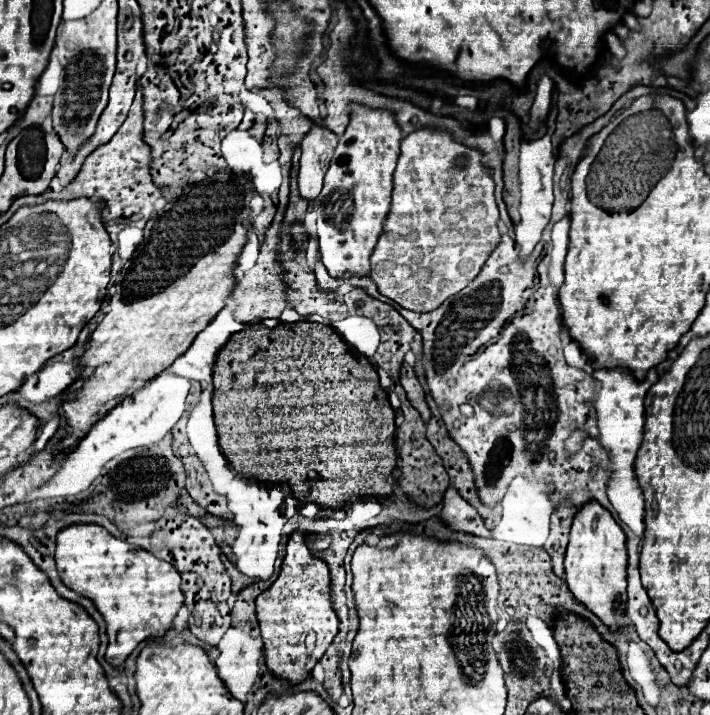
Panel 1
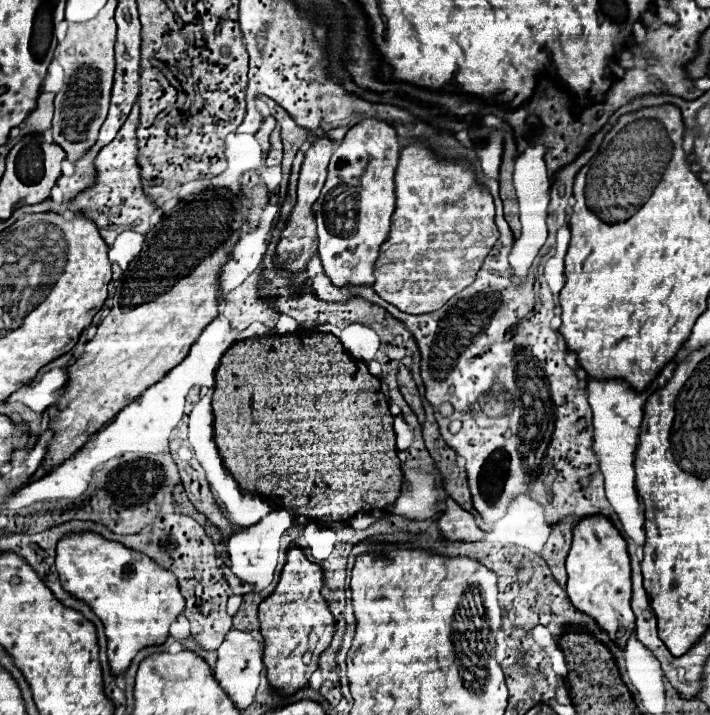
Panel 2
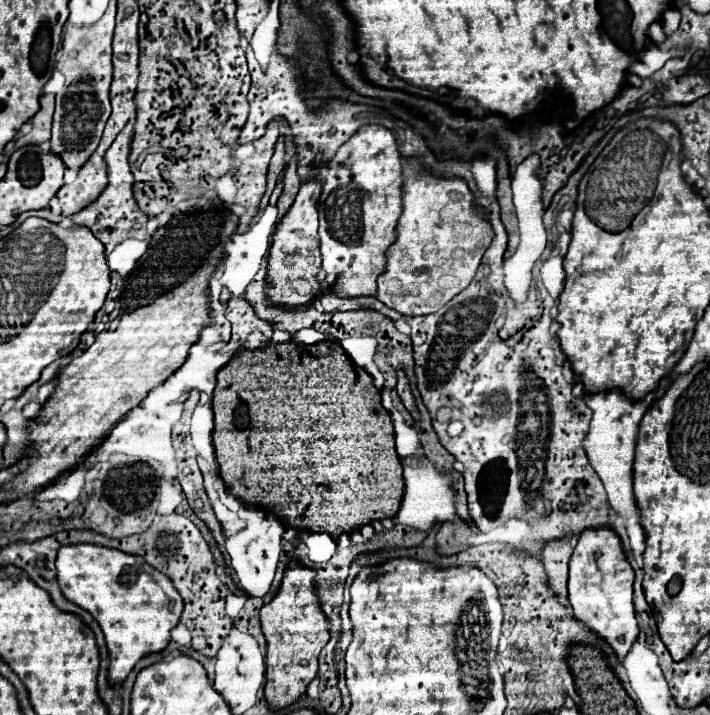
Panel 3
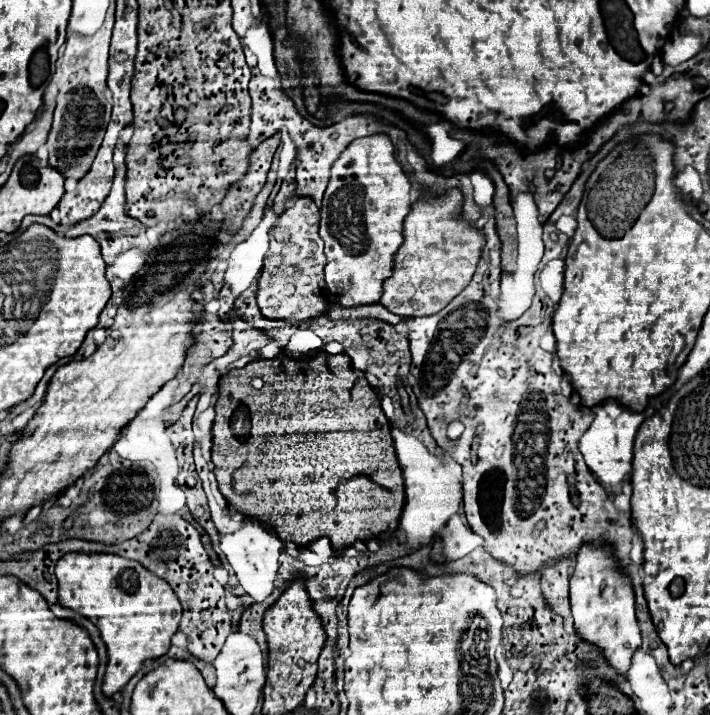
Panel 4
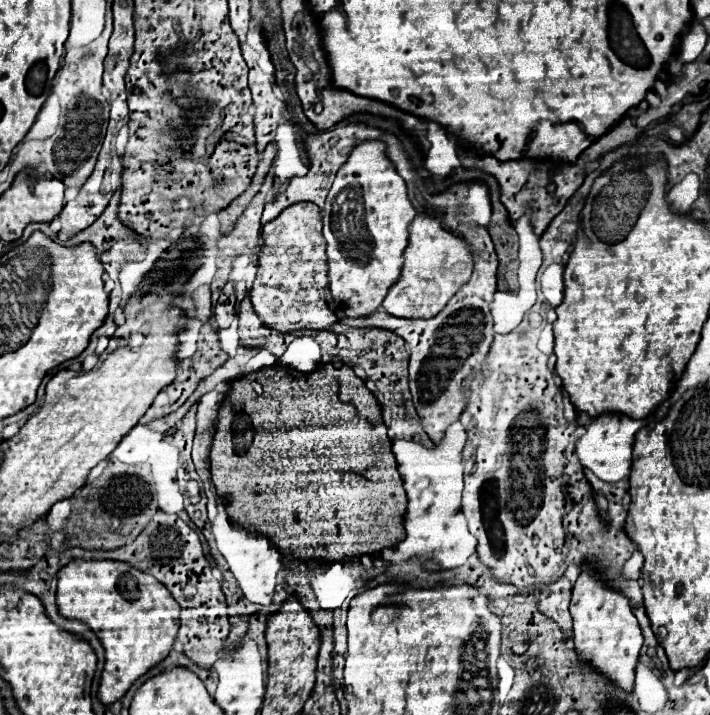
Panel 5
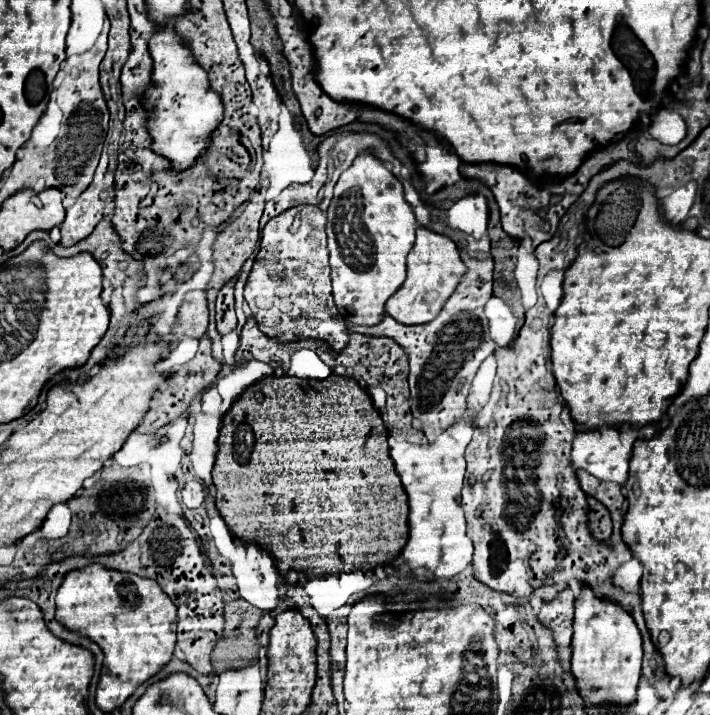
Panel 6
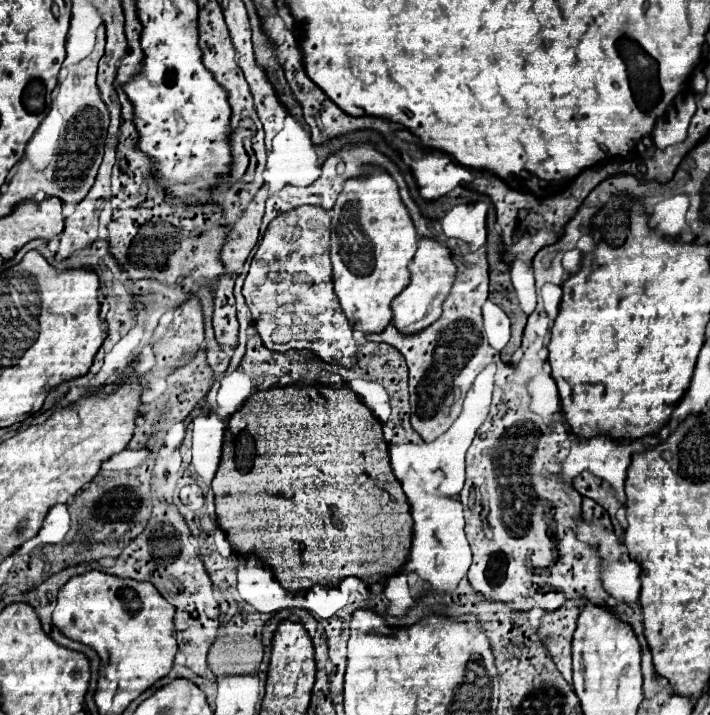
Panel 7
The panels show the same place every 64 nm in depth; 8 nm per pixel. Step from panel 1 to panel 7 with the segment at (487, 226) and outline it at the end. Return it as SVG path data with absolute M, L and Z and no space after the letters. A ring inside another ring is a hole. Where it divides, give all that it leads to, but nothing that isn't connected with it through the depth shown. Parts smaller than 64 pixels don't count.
M422 238L418 242L418 250L416 250L414 260L410 264L410 272L412 272L412 282L392 302L394 324L406 336L412 336L412 334L418 334L418 332L426 330L430 324L434 324L440 318L442 304L444 304L444 300L446 300L446 296L452 288L452 282L454 282L456 266L452 264L450 252L444 248L444 244L440 244L436 240Z

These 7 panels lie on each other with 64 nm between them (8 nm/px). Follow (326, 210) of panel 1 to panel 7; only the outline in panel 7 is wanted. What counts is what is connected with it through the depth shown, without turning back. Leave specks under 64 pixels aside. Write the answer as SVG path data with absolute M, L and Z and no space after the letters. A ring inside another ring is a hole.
M368 166L368 176L348 180L344 192L338 196L332 216L332 280L334 292L342 310L352 324L352 330L362 334L384 332L392 322L392 300L408 286L408 264L416 252L416 228L400 200L396 182L380 168Z

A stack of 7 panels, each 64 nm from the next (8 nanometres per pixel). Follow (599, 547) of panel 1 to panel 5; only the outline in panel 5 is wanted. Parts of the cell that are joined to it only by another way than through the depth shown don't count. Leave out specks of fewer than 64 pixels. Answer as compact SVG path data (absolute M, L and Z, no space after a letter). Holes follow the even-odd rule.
M582 568L570 602L570 614L574 618L574 650L578 660L590 664L592 670L602 674L608 682L616 684L624 692L632 692L634 688L634 672L640 658L642 648L642 632L636 616L628 604L628 598L620 592L612 592L604 588L588 568Z

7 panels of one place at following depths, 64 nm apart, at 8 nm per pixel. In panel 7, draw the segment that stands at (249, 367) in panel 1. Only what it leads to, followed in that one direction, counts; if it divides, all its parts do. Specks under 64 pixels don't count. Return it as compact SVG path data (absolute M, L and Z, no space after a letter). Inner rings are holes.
M288 386L288 388L270 388L264 392L254 392L248 404L244 404L244 408L230 418L226 440L224 440L224 450L222 450L222 460L212 480L212 490L216 494L218 526L226 532L232 552L240 556L254 554L264 566L270 566L274 578L290 594L308 592L316 584L336 586L348 576L356 576L366 586L372 586L372 584L382 582L384 578L400 574L410 554L412 516L410 516L408 500L400 488L400 482L390 470L390 456L388 456L388 446L384 444L382 424L372 416L372 412L358 400L358 396L348 386L342 390L334 390L330 386L318 386L318 388L316 386L310 386L310 388Z

